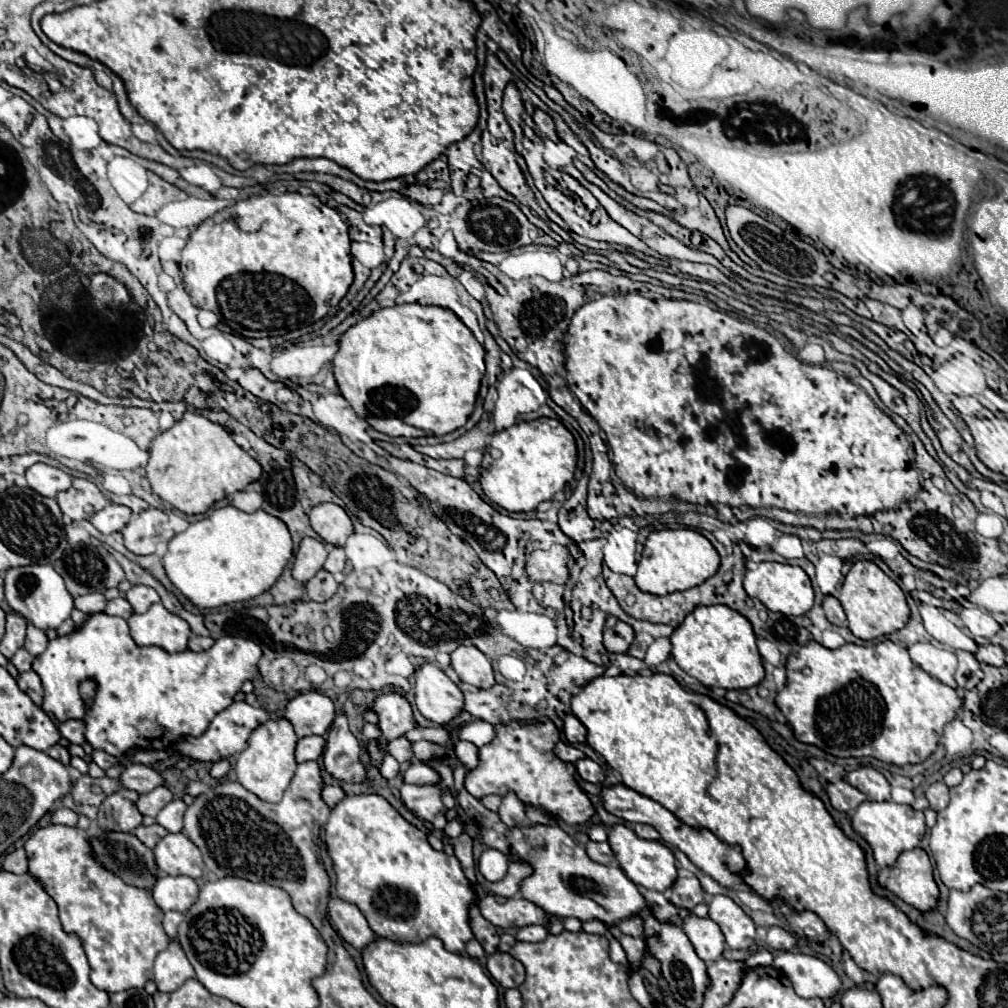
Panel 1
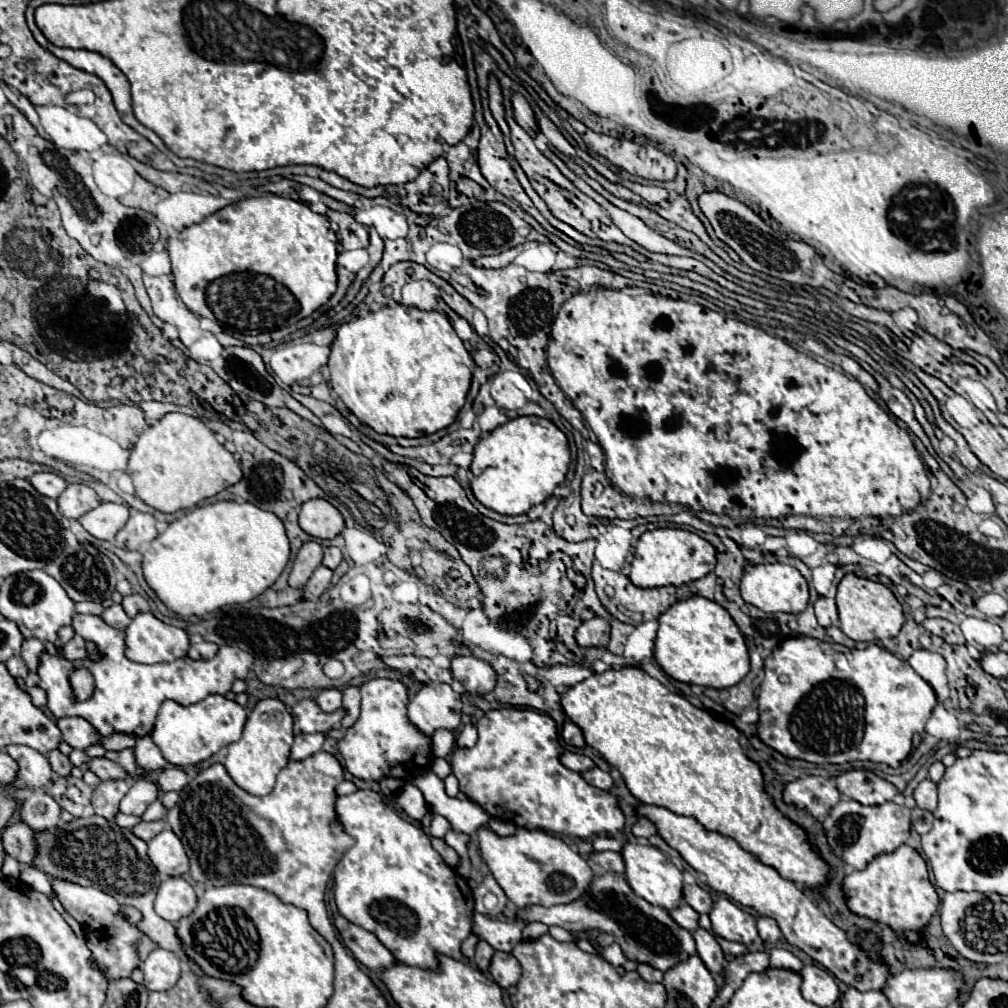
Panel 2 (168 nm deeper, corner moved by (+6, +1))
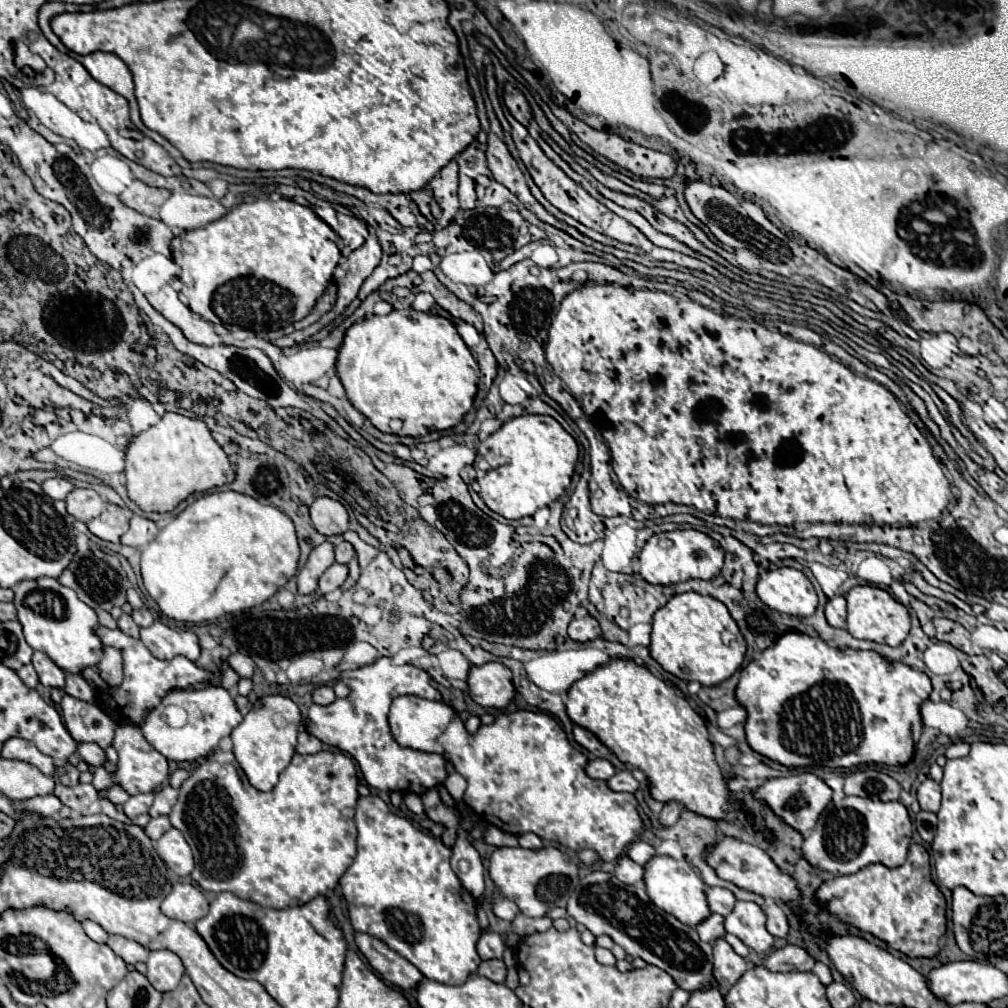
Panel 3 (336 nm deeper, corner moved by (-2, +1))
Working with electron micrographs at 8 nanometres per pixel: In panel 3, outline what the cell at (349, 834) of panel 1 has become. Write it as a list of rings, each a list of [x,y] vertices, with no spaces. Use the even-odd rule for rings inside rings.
[[[361,796],[357,800],[357,808],[355,808],[355,824],[357,824],[357,856],[353,860],[353,864],[347,868],[347,872],[341,876],[339,884],[341,884],[341,890],[343,890],[343,896],[347,900],[347,906],[349,906],[349,918],[351,918],[351,924],[357,932],[367,932],[379,940],[383,940],[389,948],[393,948],[397,954],[401,954],[403,958],[407,958],[413,966],[417,966],[417,970],[429,978],[429,980],[435,980],[435,982],[443,982],[443,984],[463,984],[467,980],[469,974],[473,974],[481,962],[477,950],[475,950],[475,944],[479,940],[479,934],[481,934],[481,926],[477,922],[477,902],[465,892],[465,888],[461,888],[461,882],[457,880],[457,874],[451,870],[449,866],[449,858],[451,858],[451,850],[447,846],[443,846],[443,842],[439,838],[431,838],[429,834],[421,832],[419,828],[415,828],[407,818],[401,818],[397,814],[393,814],[389,810],[389,806],[379,798],[379,796]]]

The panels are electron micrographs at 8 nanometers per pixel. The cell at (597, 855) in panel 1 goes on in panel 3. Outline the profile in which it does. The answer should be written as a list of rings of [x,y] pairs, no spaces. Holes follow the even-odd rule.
[[[621,856],[615,864],[615,876],[625,884],[635,884],[643,880],[643,866],[635,864],[629,856]]]

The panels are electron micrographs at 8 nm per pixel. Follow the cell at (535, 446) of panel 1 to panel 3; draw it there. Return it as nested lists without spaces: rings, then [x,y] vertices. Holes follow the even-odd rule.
[[[535,414],[511,418],[477,446],[473,468],[481,486],[479,496],[493,512],[507,520],[533,516],[537,508],[551,504],[565,492],[571,484],[577,458],[577,442],[555,418]]]

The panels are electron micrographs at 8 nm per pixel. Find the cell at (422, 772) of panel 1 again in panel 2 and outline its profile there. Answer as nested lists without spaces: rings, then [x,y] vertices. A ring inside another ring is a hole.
[[[433,770],[425,772],[425,776],[413,778],[411,784],[423,792],[431,812],[441,814],[451,822],[453,832],[471,834],[489,824],[489,814],[481,806],[473,804],[471,800],[457,800],[447,796],[443,780],[439,780]]]

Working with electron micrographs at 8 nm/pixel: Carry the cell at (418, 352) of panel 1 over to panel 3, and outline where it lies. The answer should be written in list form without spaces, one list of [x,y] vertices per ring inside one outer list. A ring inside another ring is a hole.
[[[405,308],[391,310],[387,316],[371,316],[367,320],[355,322],[345,332],[343,344],[339,348],[337,376],[341,378],[351,404],[363,416],[367,416],[375,428],[381,432],[391,432],[391,418],[399,418],[403,422],[401,430],[397,432],[399,436],[425,436],[433,430],[457,426],[471,410],[473,398],[477,394],[479,366],[451,320]]]

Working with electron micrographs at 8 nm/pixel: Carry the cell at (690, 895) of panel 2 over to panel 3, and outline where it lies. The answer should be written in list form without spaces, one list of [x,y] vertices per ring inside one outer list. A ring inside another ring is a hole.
[[[707,888],[705,894],[707,894],[707,904],[711,912],[727,916],[735,906],[735,896],[725,888]]]

